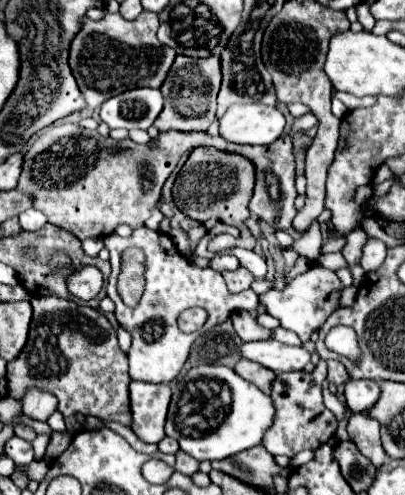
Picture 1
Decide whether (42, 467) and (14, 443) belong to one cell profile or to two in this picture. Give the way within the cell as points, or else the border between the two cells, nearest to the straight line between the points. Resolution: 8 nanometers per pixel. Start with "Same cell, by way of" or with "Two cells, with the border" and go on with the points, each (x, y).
Two cells, with the border (17, 467), (27, 466), (30, 465), (33, 461), (35, 461)

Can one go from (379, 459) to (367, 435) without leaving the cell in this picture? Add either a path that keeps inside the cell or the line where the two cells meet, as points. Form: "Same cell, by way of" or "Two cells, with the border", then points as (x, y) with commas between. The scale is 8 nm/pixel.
Same cell, by way of (373, 446)

